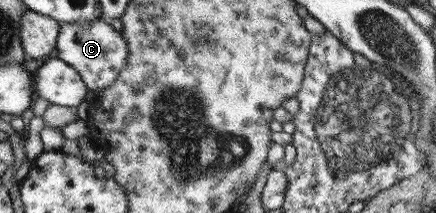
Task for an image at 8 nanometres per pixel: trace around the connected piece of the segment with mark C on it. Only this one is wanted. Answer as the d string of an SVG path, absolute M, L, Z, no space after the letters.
M100 19L82 24L59 24L58 28L54 55L73 68L84 87L88 91L100 91L113 84L127 58L122 33Z

